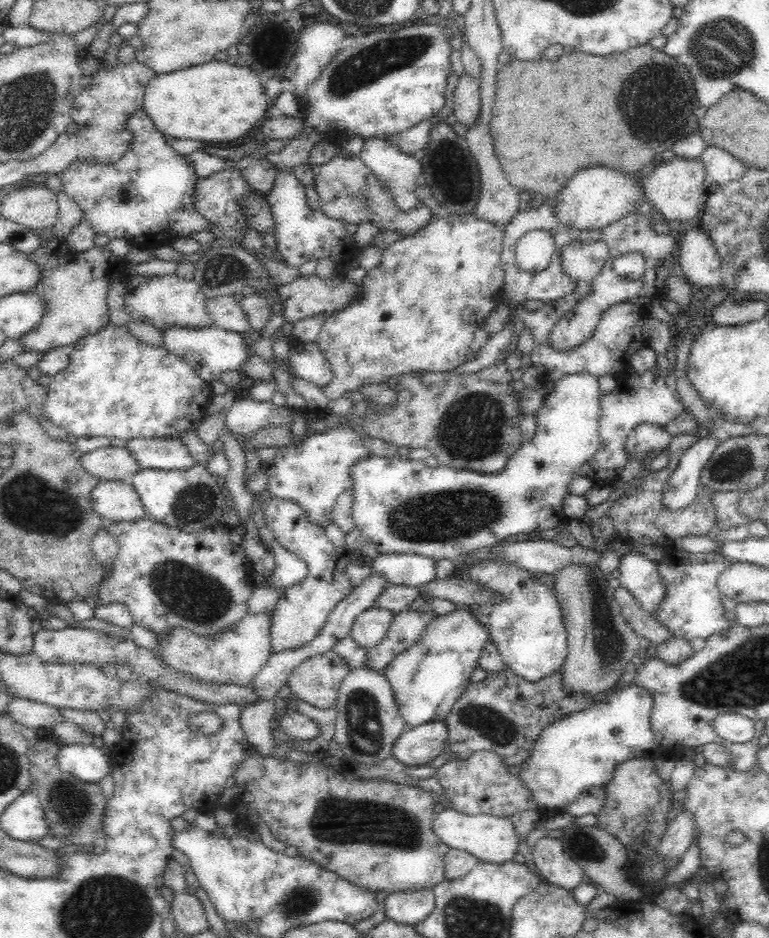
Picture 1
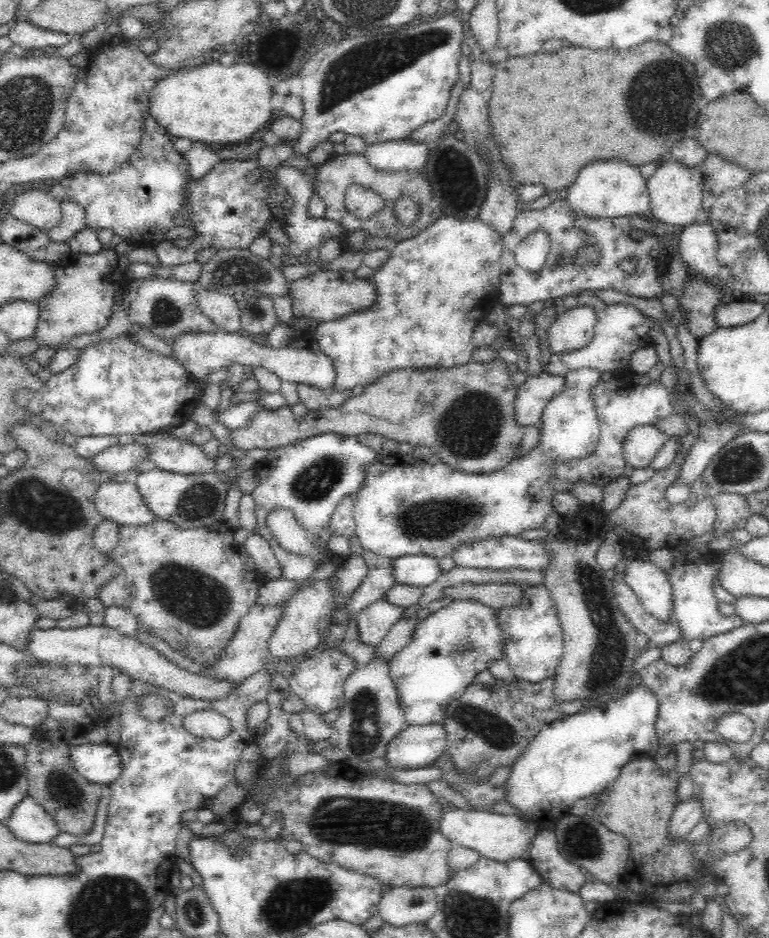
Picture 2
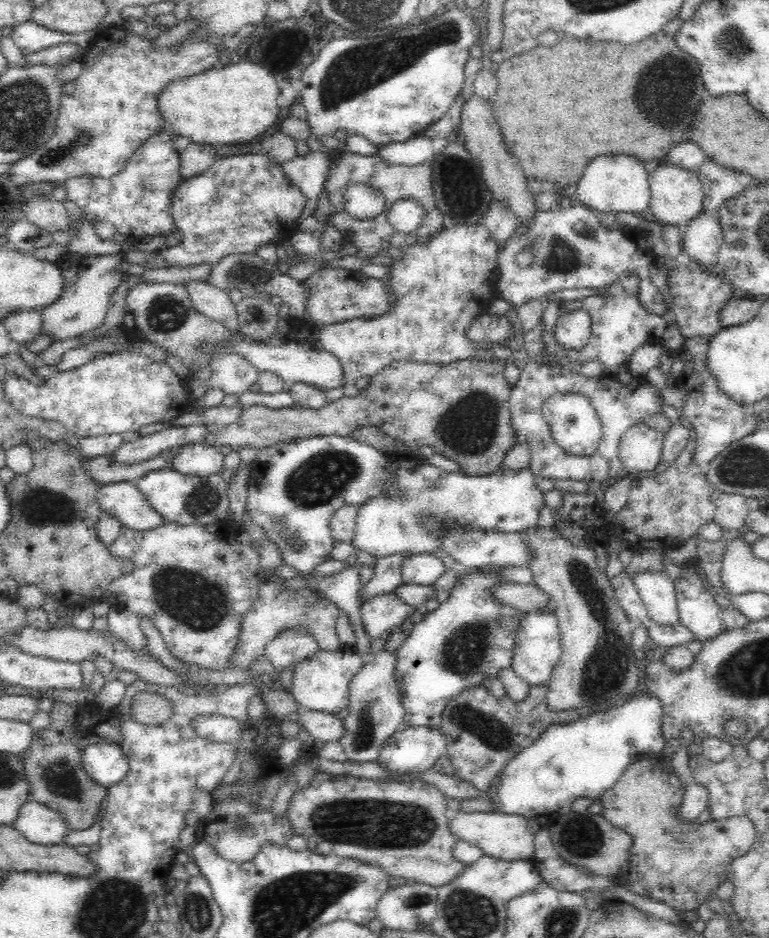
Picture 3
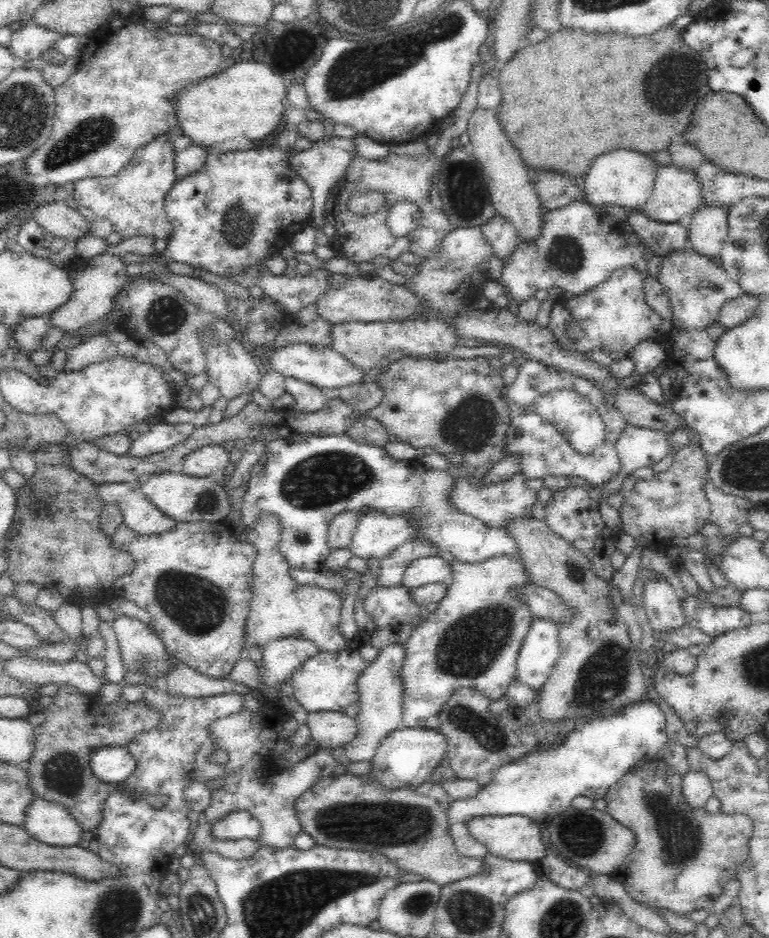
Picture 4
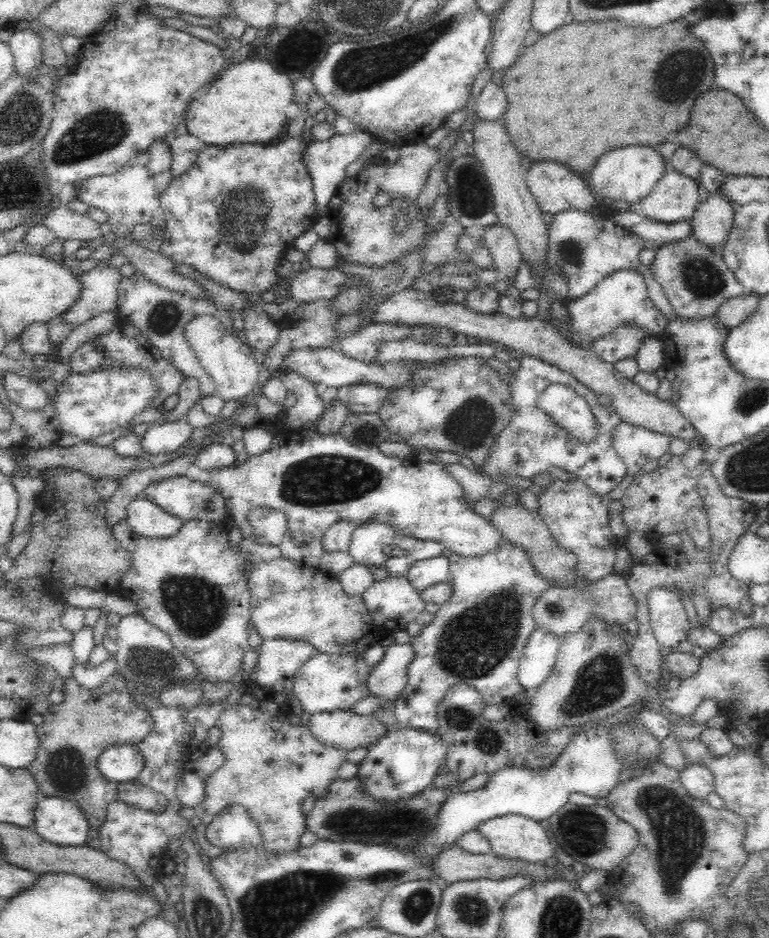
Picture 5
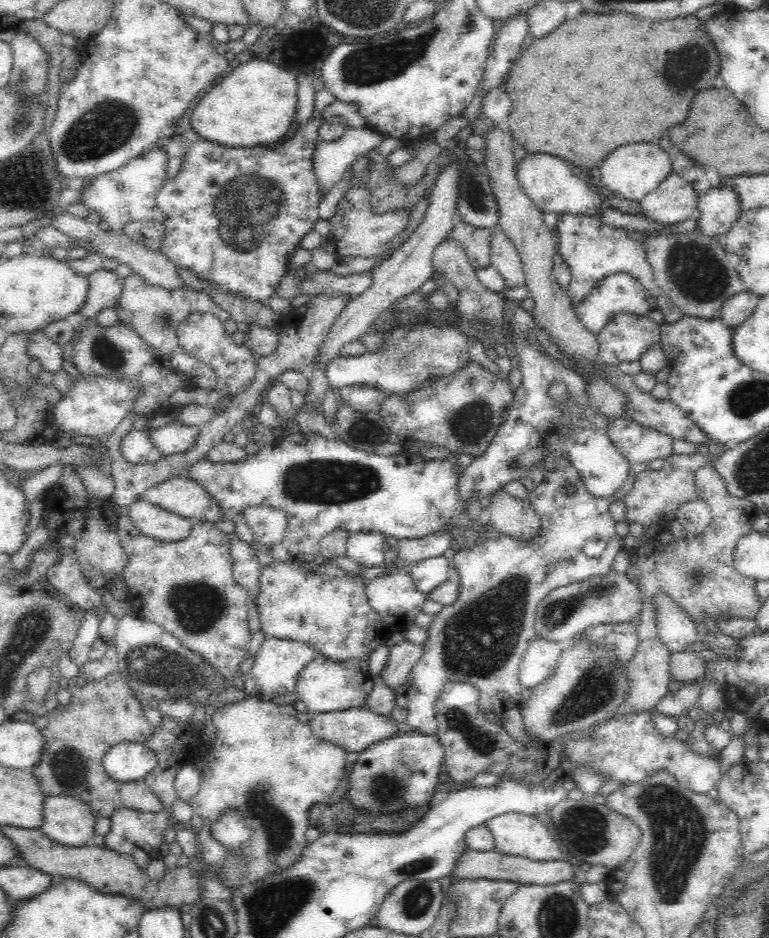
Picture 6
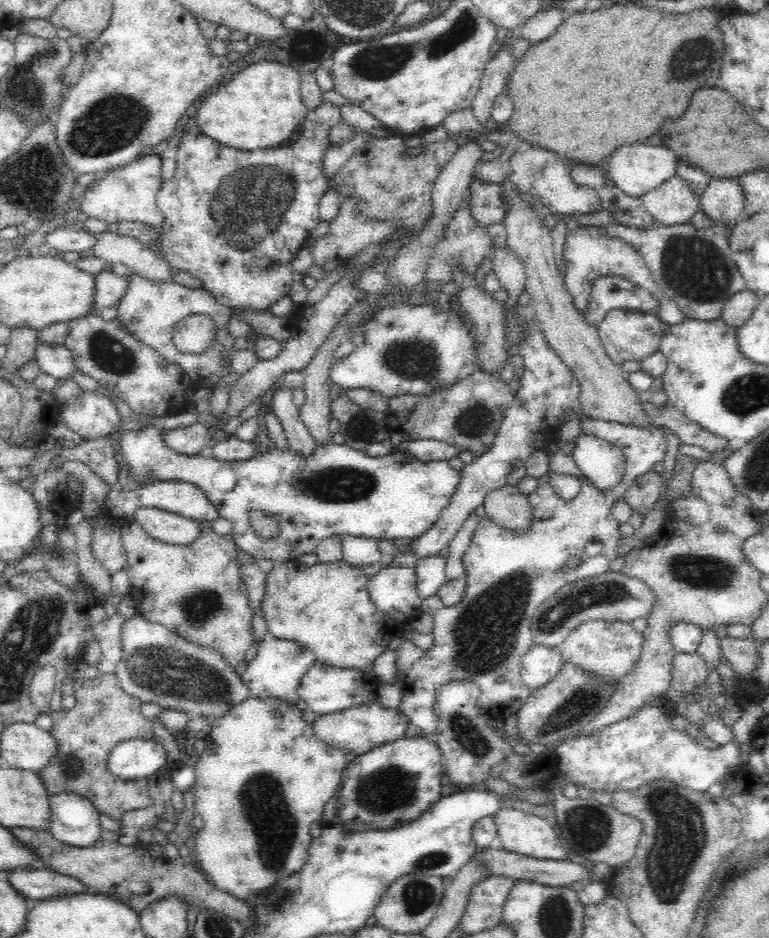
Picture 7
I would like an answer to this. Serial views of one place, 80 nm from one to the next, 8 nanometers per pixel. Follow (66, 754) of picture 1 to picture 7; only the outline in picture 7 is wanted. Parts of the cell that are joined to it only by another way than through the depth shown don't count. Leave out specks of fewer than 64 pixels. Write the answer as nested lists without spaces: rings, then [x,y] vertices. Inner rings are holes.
[[[132,739],[119,742],[108,754],[107,769],[122,781],[144,779],[166,762],[166,750],[154,740]]]

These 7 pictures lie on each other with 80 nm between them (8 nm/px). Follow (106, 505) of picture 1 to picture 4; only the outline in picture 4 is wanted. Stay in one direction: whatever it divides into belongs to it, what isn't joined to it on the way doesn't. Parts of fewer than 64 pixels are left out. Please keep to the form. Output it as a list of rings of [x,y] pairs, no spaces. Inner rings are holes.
[[[113,482],[98,485],[98,496],[105,505],[118,505],[120,511],[122,511],[123,525],[137,532],[137,534],[161,534],[161,532],[174,529],[176,525],[176,521],[160,512],[160,510],[145,497],[145,494],[140,489],[134,490],[131,483]]]

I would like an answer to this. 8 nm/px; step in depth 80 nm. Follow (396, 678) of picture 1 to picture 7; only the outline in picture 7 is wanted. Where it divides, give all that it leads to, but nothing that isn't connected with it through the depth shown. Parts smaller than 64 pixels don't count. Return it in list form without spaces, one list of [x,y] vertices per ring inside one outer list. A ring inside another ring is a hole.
[[[581,416],[580,426],[582,434],[602,437],[621,448],[626,461],[623,479],[611,491],[598,491],[580,469],[574,464],[572,452],[574,440],[558,445],[555,451],[547,452],[549,460],[549,473],[538,478],[536,489],[527,494],[527,501],[532,506],[533,521],[528,530],[512,531],[495,526],[486,518],[481,519],[480,525],[474,531],[470,540],[470,547],[462,556],[464,573],[466,574],[466,589],[461,602],[438,610],[433,613],[433,645],[425,651],[422,658],[418,659],[400,682],[402,700],[396,711],[406,717],[408,724],[418,726],[424,737],[433,737],[437,727],[437,714],[434,710],[436,692],[446,683],[454,681],[468,681],[479,685],[481,690],[477,698],[479,711],[488,718],[501,720],[509,714],[514,714],[530,698],[531,689],[521,680],[521,660],[526,651],[534,644],[531,622],[538,607],[550,596],[569,582],[584,578],[595,578],[597,575],[609,572],[609,565],[618,556],[619,541],[622,540],[619,523],[612,516],[614,502],[623,500],[627,490],[636,482],[636,479],[651,470],[656,462],[664,460],[667,447],[667,438],[664,429],[649,424],[636,426],[635,424],[622,424],[616,421],[596,420]],[[552,474],[576,476],[580,479],[581,489],[578,496],[572,500],[564,500],[556,494],[550,484]],[[570,558],[579,559],[579,564],[574,569],[568,569],[566,562]]]

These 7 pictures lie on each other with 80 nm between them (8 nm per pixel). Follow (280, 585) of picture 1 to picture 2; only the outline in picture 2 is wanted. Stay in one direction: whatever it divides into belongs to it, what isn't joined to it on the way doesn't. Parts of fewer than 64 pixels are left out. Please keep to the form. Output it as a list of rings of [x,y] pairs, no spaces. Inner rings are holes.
[[[334,432],[317,434],[302,440],[294,441],[286,446],[270,449],[265,459],[256,464],[254,470],[260,479],[260,484],[251,493],[255,500],[255,517],[258,535],[262,536],[273,550],[278,565],[282,570],[282,580],[306,582],[315,572],[317,562],[310,556],[298,556],[286,552],[272,538],[271,531],[266,526],[266,517],[272,508],[287,508],[294,512],[295,517],[304,531],[316,537],[316,541],[328,543],[329,520],[338,502],[344,496],[356,498],[364,478],[365,468],[378,454],[365,447],[357,436],[346,436]]]

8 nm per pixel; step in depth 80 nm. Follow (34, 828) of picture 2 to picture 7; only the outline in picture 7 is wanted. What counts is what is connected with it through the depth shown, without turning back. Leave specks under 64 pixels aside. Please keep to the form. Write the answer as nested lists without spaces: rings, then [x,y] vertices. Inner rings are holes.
[[[79,794],[49,795],[50,824],[46,830],[60,842],[79,847],[90,846],[99,839],[99,813]]]

